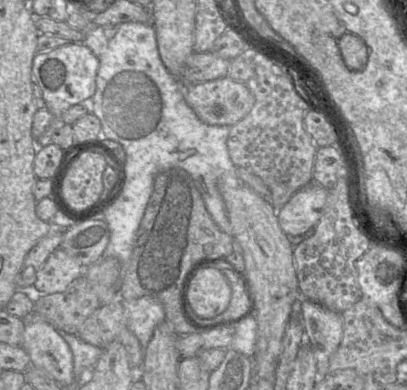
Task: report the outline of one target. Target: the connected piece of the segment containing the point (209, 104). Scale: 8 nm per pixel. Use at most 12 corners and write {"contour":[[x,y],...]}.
{"contour":[[229,77],[184,85],[209,125],[234,125],[255,98]]}

